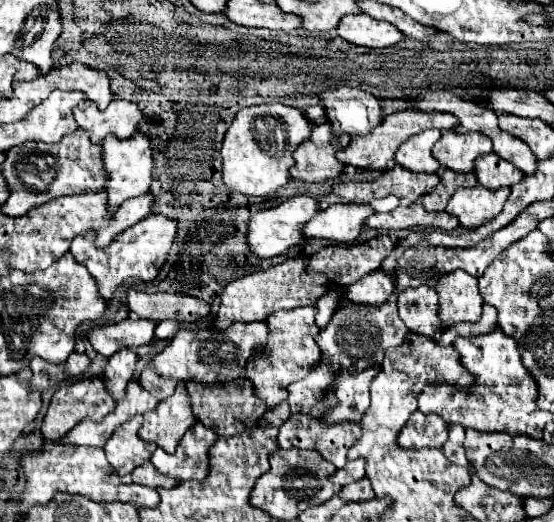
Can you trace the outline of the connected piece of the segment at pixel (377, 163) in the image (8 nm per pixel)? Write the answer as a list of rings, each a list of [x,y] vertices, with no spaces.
[[[412,108],[384,116],[382,124],[372,134],[352,136],[350,146],[344,148],[344,150],[338,150],[336,158],[344,164],[352,164],[352,166],[358,166],[358,168],[368,168],[368,170],[390,168],[394,164],[396,146],[400,146],[400,142],[406,142],[410,136],[424,132],[426,128],[438,128],[438,130],[456,128],[456,116],[454,114],[440,114],[440,112],[422,112],[422,110],[412,110]]]

